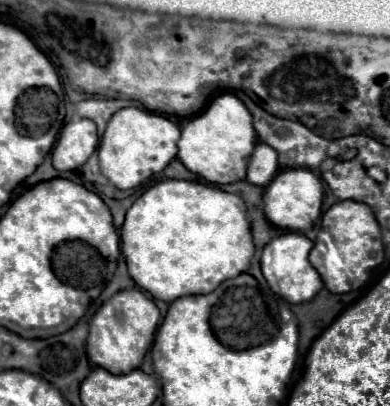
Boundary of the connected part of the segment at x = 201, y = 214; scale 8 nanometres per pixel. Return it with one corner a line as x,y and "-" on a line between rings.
162,180
148,188
126,212
126,222
119,229
121,251
134,282
150,292
156,300
174,302
182,296
210,294
222,280
234,278
248,270
254,254
246,204
240,196
220,188
188,180

